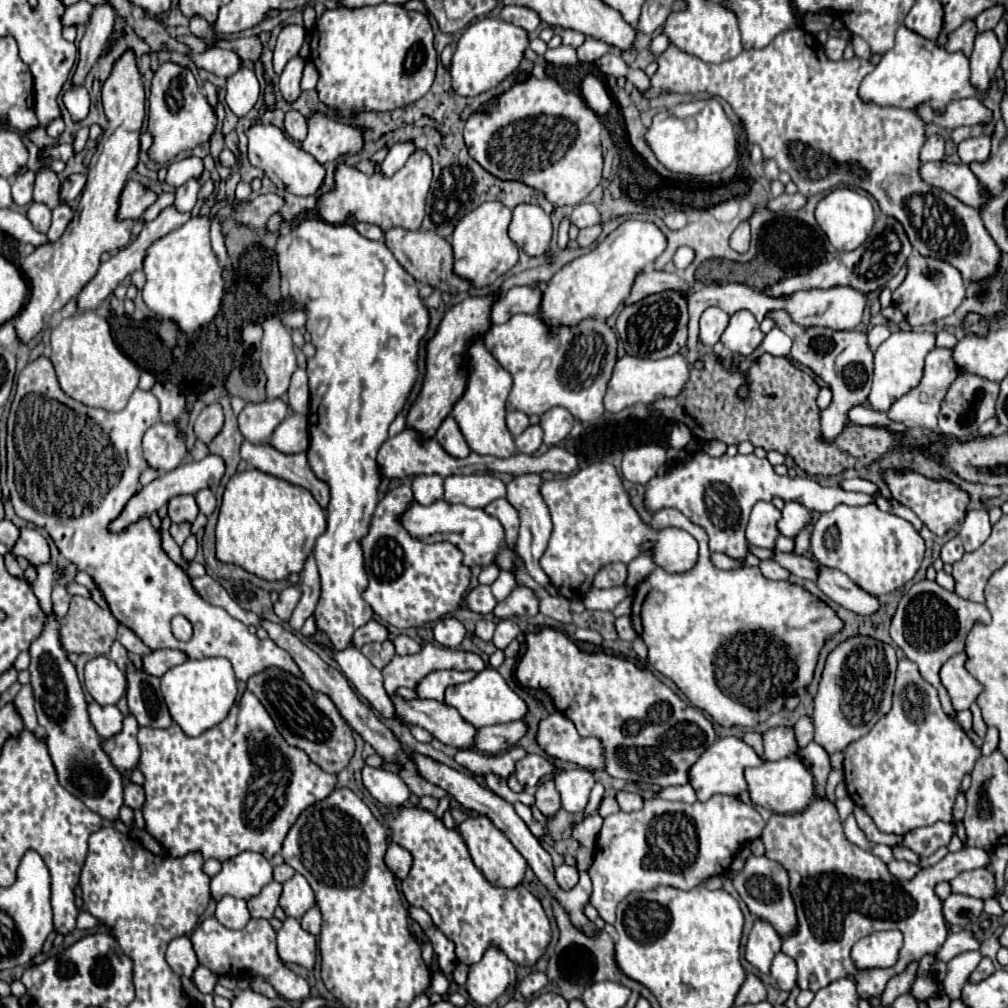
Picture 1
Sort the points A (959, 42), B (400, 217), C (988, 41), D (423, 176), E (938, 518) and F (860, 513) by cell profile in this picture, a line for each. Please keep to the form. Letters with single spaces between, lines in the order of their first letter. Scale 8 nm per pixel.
A
B D
C
E
F

